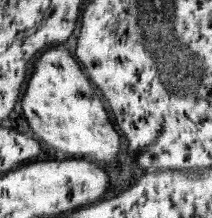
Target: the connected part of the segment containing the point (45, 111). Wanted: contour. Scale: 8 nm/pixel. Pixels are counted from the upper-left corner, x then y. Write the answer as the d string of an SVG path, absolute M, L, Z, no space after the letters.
M49 49L37 57L37 65L33 65L25 93L27 97L23 95L21 99L25 119L29 119L31 129L43 143L57 151L79 155L81 159L109 161L117 157L121 135L111 125L103 101L99 95L95 95L97 91L91 87L79 63L69 55L67 49Z

